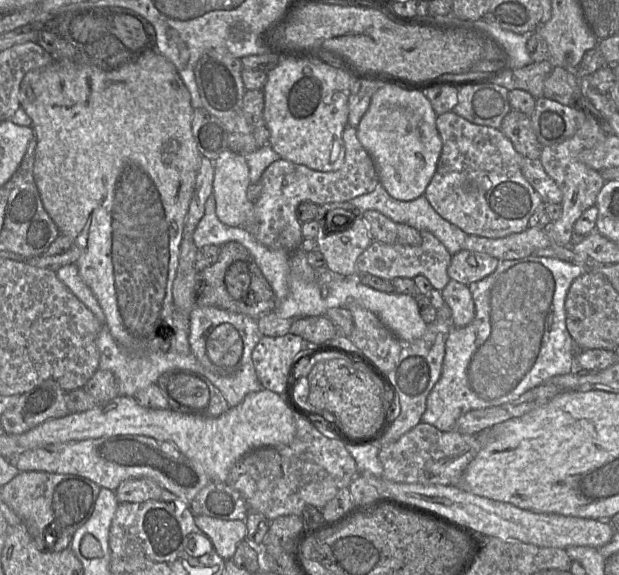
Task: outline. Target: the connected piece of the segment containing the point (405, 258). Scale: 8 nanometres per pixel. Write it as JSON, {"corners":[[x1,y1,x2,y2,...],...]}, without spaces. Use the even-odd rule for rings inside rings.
{"corners":[[420,231,420,235,422,243,418,246,372,241,356,260,357,273,369,273,390,281,399,277,413,279,421,275,430,281,434,289,441,291,450,281,447,268,452,255,432,233]]}

